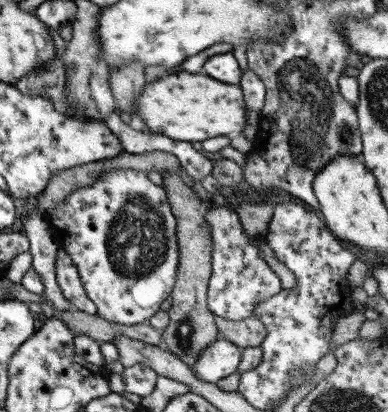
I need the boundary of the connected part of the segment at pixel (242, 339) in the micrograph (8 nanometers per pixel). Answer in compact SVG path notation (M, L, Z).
M253 316L238 321L220 317L216 320L216 328L217 338L228 340L242 349L257 347L266 334L262 322Z

